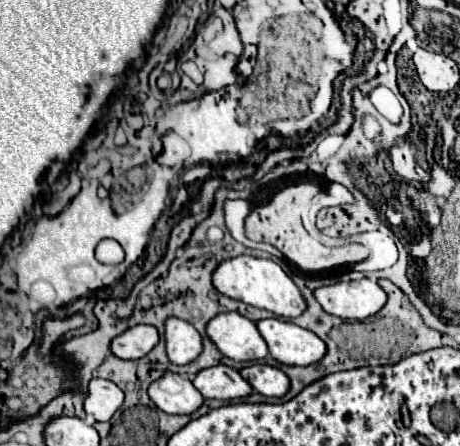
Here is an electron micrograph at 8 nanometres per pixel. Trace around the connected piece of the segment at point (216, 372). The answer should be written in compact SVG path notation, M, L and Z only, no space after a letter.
M229 366L205 368L197 374L193 384L205 398L217 398L217 400L245 398L253 392L253 386L247 380L243 380L243 376L237 370Z

